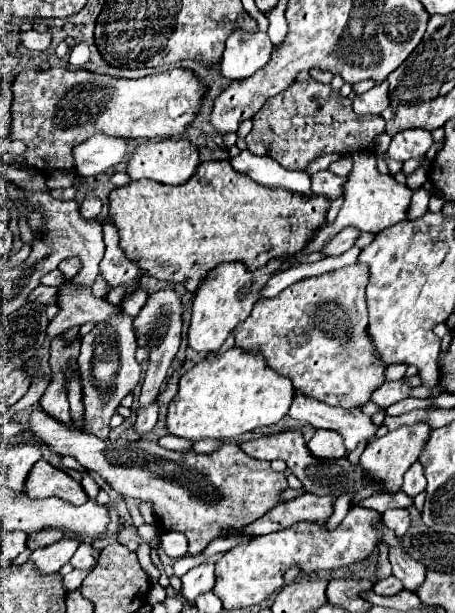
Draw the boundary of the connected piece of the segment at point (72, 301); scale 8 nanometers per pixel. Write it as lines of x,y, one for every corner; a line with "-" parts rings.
64,281
64,285
60,285
58,307
60,313
50,321
48,337
54,337
64,329
84,323
98,325
120,313
120,307
110,305
106,299
96,299
90,289
74,287
70,285
70,281

